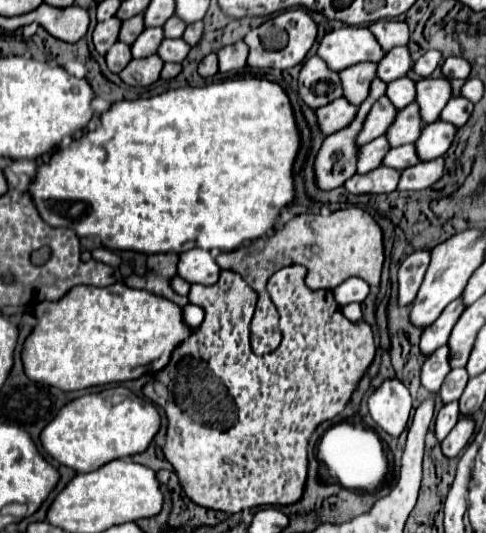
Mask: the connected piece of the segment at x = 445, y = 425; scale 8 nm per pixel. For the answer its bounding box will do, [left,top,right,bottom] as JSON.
[434,401,460,441]

